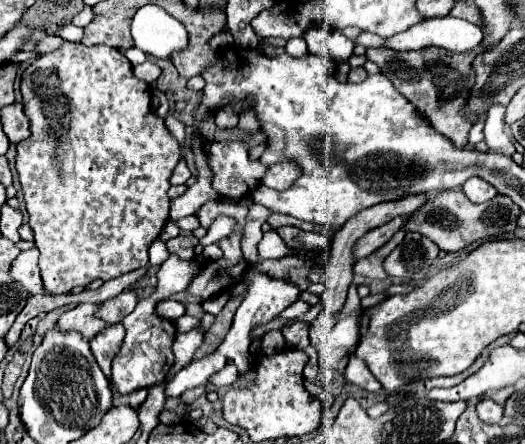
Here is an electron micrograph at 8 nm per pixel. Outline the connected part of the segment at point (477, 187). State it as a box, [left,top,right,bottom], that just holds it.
[462,177,498,203]

